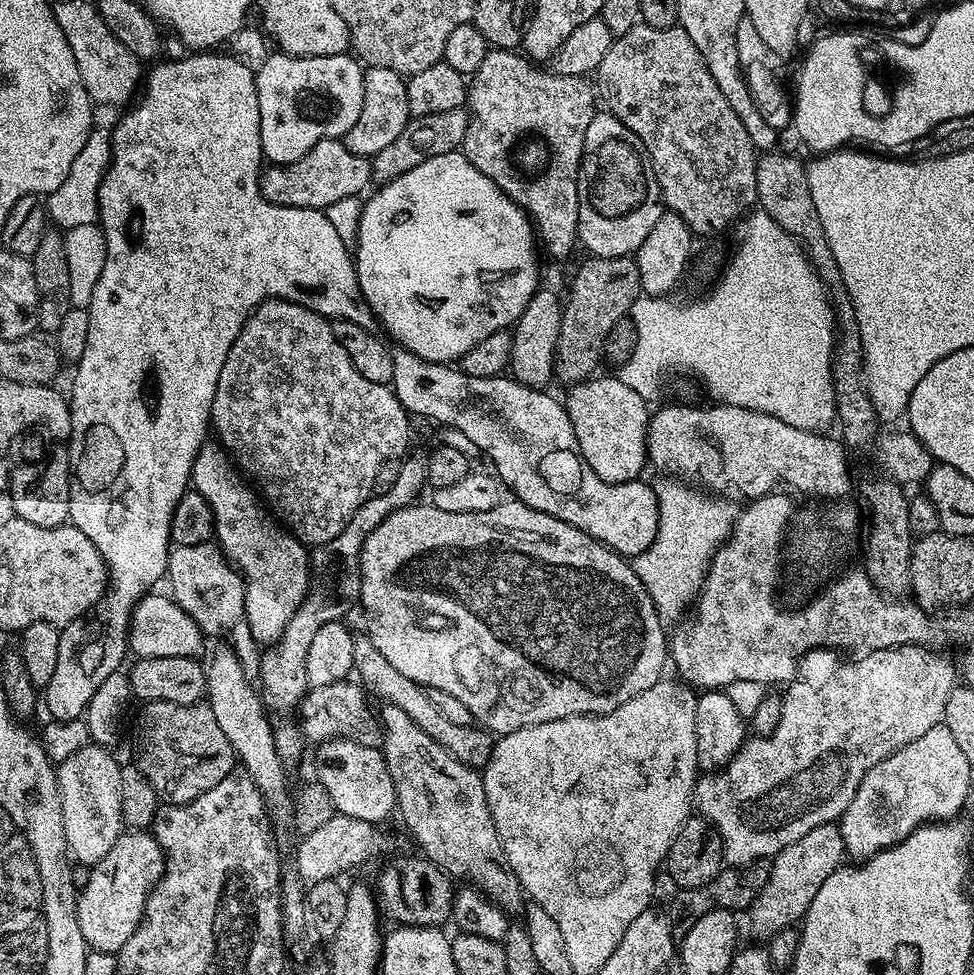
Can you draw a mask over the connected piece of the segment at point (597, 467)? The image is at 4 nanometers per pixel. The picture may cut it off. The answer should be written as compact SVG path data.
M619 375L600 376L581 380L571 389L568 397L563 397L564 408L570 414L570 426L574 426L574 434L578 438L578 446L582 450L582 458L590 462L590 470L602 478L602 482L611 484L625 484L631 480L641 479L645 474L644 468L648 464L648 418L650 415L649 401L643 400L638 390L630 390L626 382L622 382Z

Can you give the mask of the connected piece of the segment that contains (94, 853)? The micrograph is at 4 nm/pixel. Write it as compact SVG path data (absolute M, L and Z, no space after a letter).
M85 743L56 768L56 785L62 804L64 843L71 859L91 866L106 858L110 846L122 834L120 818L120 770L109 749Z

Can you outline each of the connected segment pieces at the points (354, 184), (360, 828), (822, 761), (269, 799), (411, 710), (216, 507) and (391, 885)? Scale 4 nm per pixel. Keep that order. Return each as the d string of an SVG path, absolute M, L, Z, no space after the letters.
M337 138L318 142L318 146L298 158L298 162L265 167L260 178L260 189L266 199L278 206L325 210L342 198L359 197L363 188L372 183L371 159L354 154L344 145L343 139Z
M339 814L332 816L330 822L318 826L318 830L314 830L299 842L301 844L296 848L294 871L308 886L340 878L336 876L366 863L371 856L376 856L388 848L388 840L380 833L377 825L362 822L362 818L350 818Z
M903 644L897 648L883 648L873 652L865 652L852 658L852 666L840 670L834 678L830 678L822 688L818 690L808 690L804 686L793 686L789 683L783 693L784 705L782 706L782 718L778 721L778 730L774 730L770 735L753 735L745 739L744 745L734 754L734 758L725 768L715 772L701 775L696 782L694 793L694 808L699 815L705 817L718 830L722 838L722 850L724 851L724 863L728 866L751 866L755 860L768 860L774 858L786 846L798 842L798 838L804 837L809 830L814 830L814 826L822 826L839 821L840 816L850 806L866 770L878 766L882 758L894 754L906 742L914 742L914 738L922 738L926 730L930 730L935 724L941 723L946 710L946 698L950 690L957 687L958 668L948 656L943 656L943 651L933 650L931 647L922 644Z
M230 646L213 650L212 657L206 660L206 671L208 673L206 703L214 710L214 718L218 718L218 726L222 726L222 734L226 734L226 742L230 742L243 771L247 772L254 786L258 786L264 805L268 808L268 815L272 817L273 825L291 825L294 792L293 789L288 789L289 773L278 758L278 750L274 742L274 726L272 722L268 722L264 714L266 708L257 689L256 692L252 689L253 681L245 675L242 662L238 662Z
M360 634L354 639L352 670L355 679L362 685L365 693L372 695L373 692L380 702L398 706L398 710L402 710L408 715L424 733L430 734L430 738L434 738L434 742L438 742L438 746L442 746L442 750L454 754L454 758L458 758L458 762L462 762L467 768L477 770L482 770L487 766L492 753L493 737L479 726L472 724L454 726L454 722L442 718L442 714L438 714L438 710L434 710L431 695L425 688L410 678L406 678L406 674L398 674L398 670L394 670L394 666L390 666L390 662L386 662L384 655L378 651L378 646L374 646L374 642L369 640L367 635Z
M206 442L198 450L192 467L191 487L206 500L212 511L214 540L229 564L244 580L244 621L250 626L250 634L260 646L271 646L286 630L286 622L294 618L298 606L310 591L310 552L287 528L270 515L262 503L257 489L242 475L231 456L216 442Z
M415 855L400 858L381 872L374 883L377 907L387 919L392 920L391 923L401 927L441 927L451 919L455 896L453 881L436 864Z

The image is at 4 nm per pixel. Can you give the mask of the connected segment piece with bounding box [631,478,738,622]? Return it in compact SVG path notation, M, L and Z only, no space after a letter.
M667 479L654 484L658 502L658 534L652 545L631 561L631 566L642 586L646 586L646 594L650 594L660 619L671 622L684 611L687 613L699 596L700 587L708 577L712 557L732 535L738 508L732 505L735 503L731 499L705 494L683 479Z

